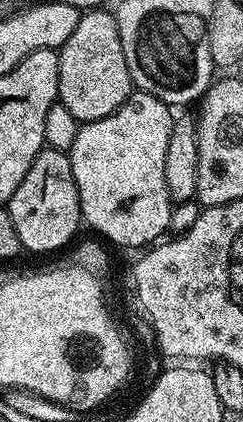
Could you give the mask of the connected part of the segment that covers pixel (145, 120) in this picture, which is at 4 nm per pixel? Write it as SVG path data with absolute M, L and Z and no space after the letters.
M134 90L123 106L107 114L107 118L82 123L75 142L67 149L71 174L75 174L79 190L81 219L110 245L141 250L170 231L175 204L169 199L167 178L163 178L167 141L175 119L174 113L169 112L172 112L170 105L159 98Z

